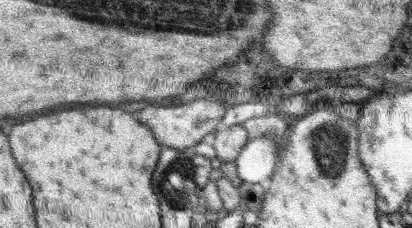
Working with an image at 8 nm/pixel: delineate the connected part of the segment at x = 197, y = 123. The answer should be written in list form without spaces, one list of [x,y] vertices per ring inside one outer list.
[[[199,99],[179,107],[147,107],[137,113],[137,119],[153,131],[155,141],[161,143],[163,147],[187,149],[197,145],[207,133],[215,131],[223,113],[225,113],[223,105],[215,101]]]

